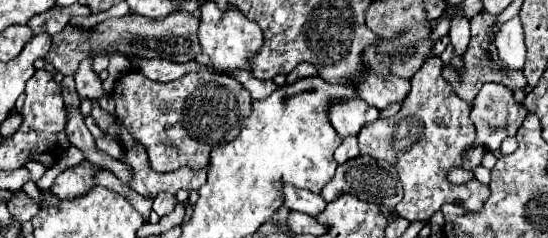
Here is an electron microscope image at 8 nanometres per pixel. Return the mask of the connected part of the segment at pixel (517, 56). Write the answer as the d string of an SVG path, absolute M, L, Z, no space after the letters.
M519 16L503 24L503 32L497 34L495 46L501 60L511 68L523 68L525 64L525 44L523 44L523 26Z

